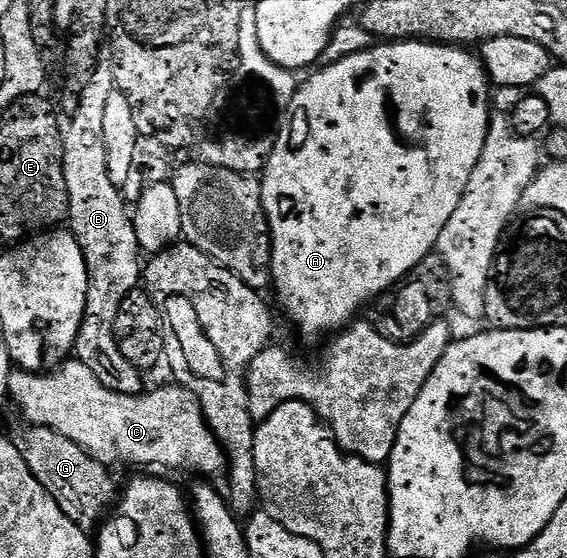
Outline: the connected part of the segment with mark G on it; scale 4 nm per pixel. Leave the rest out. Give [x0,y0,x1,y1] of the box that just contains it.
[23,425,119,532]

